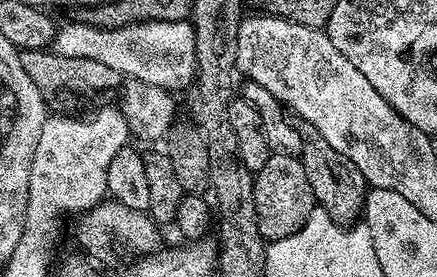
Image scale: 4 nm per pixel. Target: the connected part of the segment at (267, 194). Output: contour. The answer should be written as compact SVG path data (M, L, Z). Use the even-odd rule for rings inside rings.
M278 152L272 153L267 158L267 163L263 165L263 170L259 170L253 177L253 189L255 190L255 218L259 222L259 234L263 234L266 242L272 242L279 238L291 238L291 234L295 234L307 222L307 218L311 218L314 208L318 207L315 194L311 190L311 182L307 182L307 170L303 170L300 159L295 156L288 156L287 154L279 154Z

